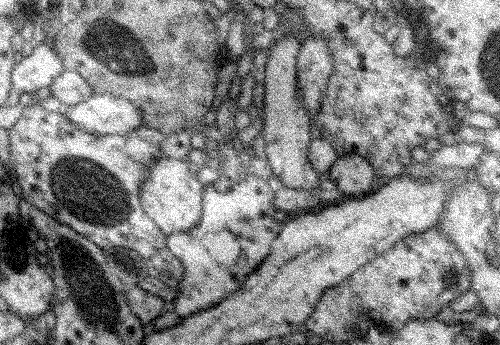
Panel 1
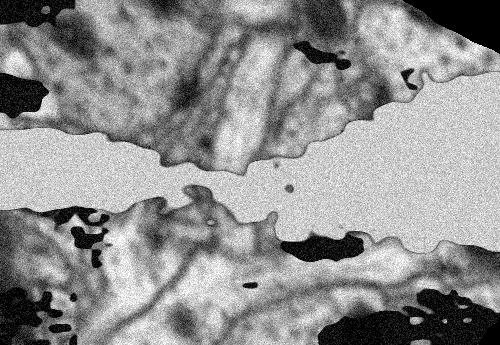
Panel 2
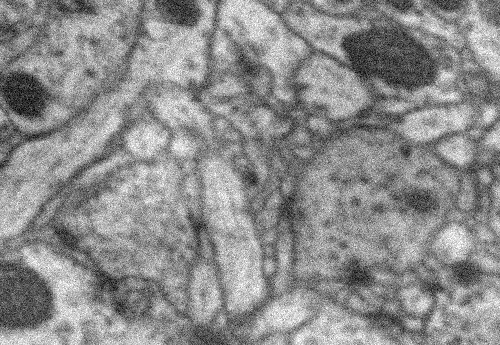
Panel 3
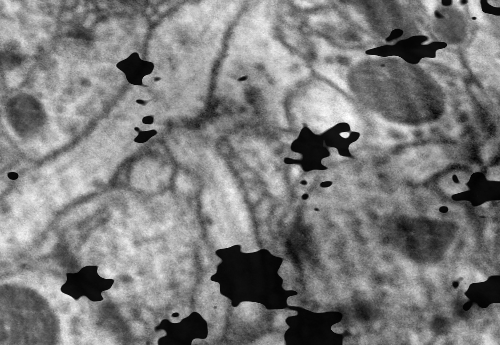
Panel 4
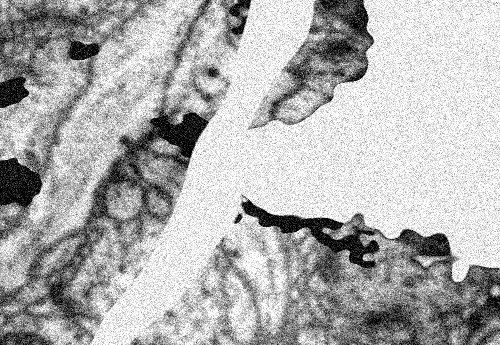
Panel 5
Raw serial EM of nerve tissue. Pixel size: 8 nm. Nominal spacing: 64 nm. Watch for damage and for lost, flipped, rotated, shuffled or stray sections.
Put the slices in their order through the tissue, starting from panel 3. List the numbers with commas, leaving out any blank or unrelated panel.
3, 2, 4, 5, 1

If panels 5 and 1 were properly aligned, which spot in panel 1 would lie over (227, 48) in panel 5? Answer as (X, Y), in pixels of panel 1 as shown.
(190, 268)

